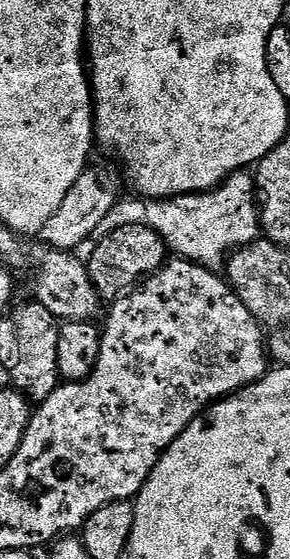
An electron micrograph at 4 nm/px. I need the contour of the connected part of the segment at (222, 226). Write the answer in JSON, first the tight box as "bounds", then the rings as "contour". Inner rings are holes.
{"bounds":[92,171,261,271],"contour":[[[247,171],[230,175],[221,186],[210,191],[175,195],[169,199],[132,198],[118,200],[92,233],[92,242],[102,240],[126,225],[146,224],[163,237],[166,248],[174,256],[217,271],[232,251],[246,247],[261,235],[256,180]]]}

